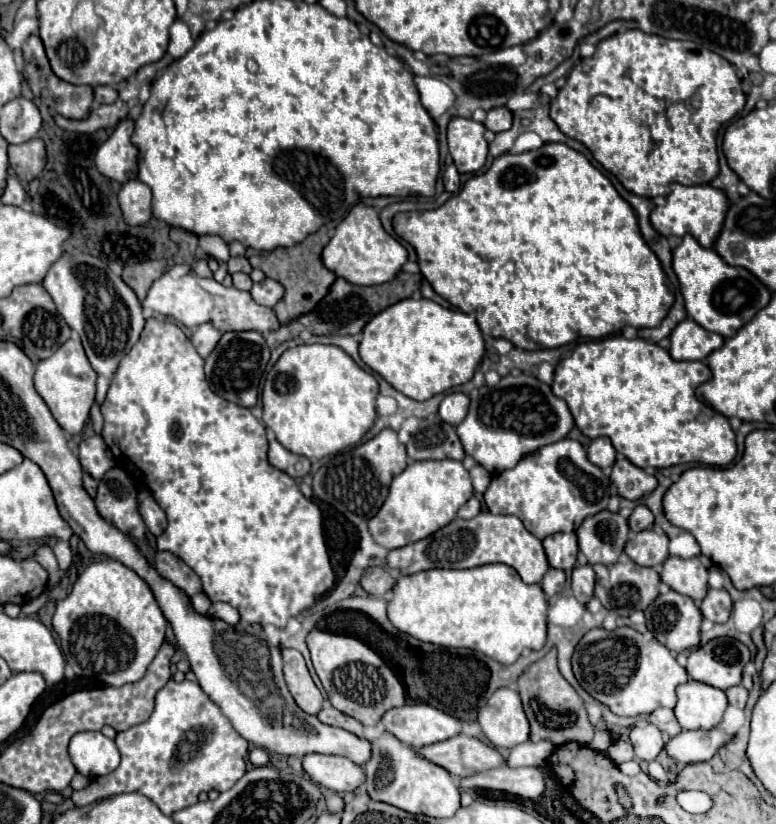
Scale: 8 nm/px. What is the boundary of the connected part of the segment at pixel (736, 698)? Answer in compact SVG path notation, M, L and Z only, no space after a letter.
M736 685L736 687L728 689L728 691L726 691L726 695L728 695L730 705L734 705L734 707L738 707L738 709L744 709L746 699L748 699L748 691L746 691L742 685Z

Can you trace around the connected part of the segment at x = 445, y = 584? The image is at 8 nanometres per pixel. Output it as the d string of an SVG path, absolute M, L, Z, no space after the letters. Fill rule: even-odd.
M502 563L482 565L474 569L430 569L420 571L412 577L400 577L392 589L392 599L388 601L390 623L424 643L444 645L444 647L464 647L484 653L498 663L514 663L524 649L542 649L546 643L546 595L540 585L528 585L520 575Z

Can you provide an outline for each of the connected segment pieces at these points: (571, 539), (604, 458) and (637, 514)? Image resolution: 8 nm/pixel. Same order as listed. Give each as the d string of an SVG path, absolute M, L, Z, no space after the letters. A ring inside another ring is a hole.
M556 533L544 539L544 549L550 567L554 569L564 569L570 573L576 565L578 557L578 541L576 533Z
M598 437L592 441L592 445L588 447L588 459L606 469L606 467L612 467L614 465L614 459L616 459L616 449L612 447L612 441L608 437Z
M638 505L638 507L634 509L634 513L630 515L628 523L630 523L632 533L640 533L640 531L650 529L650 527L654 525L654 515L652 515L652 511L650 511L646 505Z

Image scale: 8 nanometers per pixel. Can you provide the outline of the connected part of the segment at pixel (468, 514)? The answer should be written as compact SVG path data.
M470 497L468 501L466 501L466 505L458 511L458 517L462 517L462 519L472 519L472 517L476 517L480 513L480 501L476 499L476 497Z

